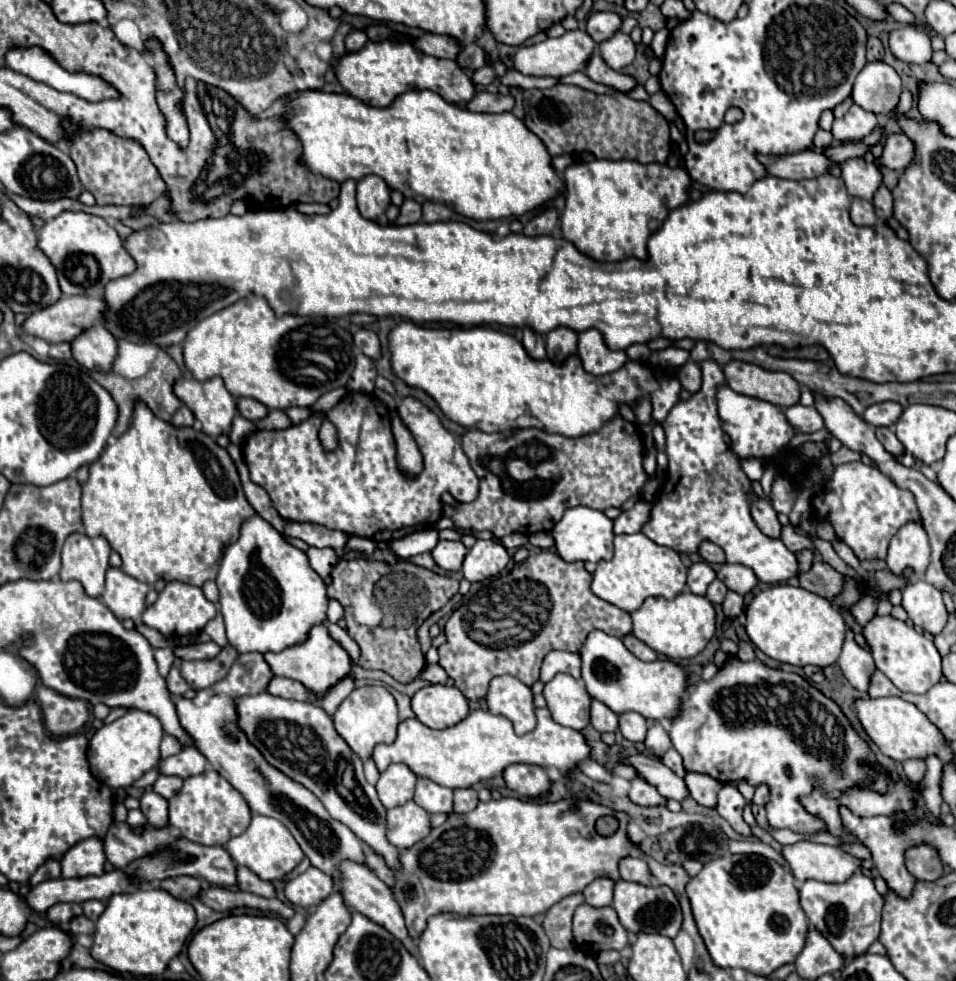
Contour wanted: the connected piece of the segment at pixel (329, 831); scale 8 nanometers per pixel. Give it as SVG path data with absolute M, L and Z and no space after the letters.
M261 653L239 655L227 677L213 687L197 691L193 699L175 697L179 721L183 729L195 739L197 749L207 757L209 765L245 797L251 811L279 819L297 839L311 865L335 879L339 877L339 873L335 873L335 865L339 865L343 857L351 857L351 861L363 861L363 843L349 827L335 821L309 789L269 765L237 727L233 699L239 695L263 693L271 677L273 673Z

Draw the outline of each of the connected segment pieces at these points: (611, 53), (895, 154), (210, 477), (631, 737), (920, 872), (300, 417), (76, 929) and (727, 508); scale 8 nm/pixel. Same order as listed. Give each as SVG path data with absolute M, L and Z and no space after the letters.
M617 31L611 39L599 43L599 51L601 51L601 57L605 59L605 63L611 69L619 71L619 69L633 63L637 47L635 47L635 43L633 43L633 39L629 35Z
M887 135L885 143L883 143L883 159L881 163L889 169L897 169L903 171L907 169L907 165L915 159L915 143L903 135Z
M139 403L133 413L131 427L111 445L103 455L91 463L89 479L81 495L83 525L89 537L105 537L109 545L121 555L123 571L143 583L153 585L163 579L181 581L203 587L219 573L219 557L231 541L239 539L239 529L255 509L247 503L237 469L229 453L215 443L213 437L193 427L177 429L171 423L157 419L147 405Z
M633 711L623 713L623 715L619 715L619 731L627 741L639 743L645 739L647 721L639 713L633 713Z
M915 845L911 849L907 849L907 871L917 879L917 881L935 881L935 877L939 877L939 873L929 873L925 867L925 861L929 857L935 857L937 853L933 851L931 845Z
M292 407L285 410L286 414L290 418L292 424L299 424L301 421L308 419L311 415L321 415L323 422L328 421L323 412L311 412L308 407Z
M79 915L79 917L75 917L75 919L71 919L69 921L69 929L71 929L71 933L73 935L91 935L93 933L93 921L91 919L87 919L85 915Z
M703 361L701 371L703 371L703 385L699 393L695 393L687 401L679 401L669 411L667 419L661 423L667 437L667 449L665 449L667 459L669 459L667 485L659 493L661 499L655 501L651 507L651 521L647 521L647 525L643 525L641 531L657 545L669 547L677 553L697 553L703 541L711 541L725 551L727 563L747 565L749 569L753 569L753 573L757 575L761 583L787 581L797 575L797 559L779 539L771 539L763 535L759 527L755 525L751 517L751 493L753 493L751 481L747 479L739 463L739 457L729 449L729 445L723 439L723 429L717 415L715 397L717 397L717 387L725 383L725 375L715 361Z

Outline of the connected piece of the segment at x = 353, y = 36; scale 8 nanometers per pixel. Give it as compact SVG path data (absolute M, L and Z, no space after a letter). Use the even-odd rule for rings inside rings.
M351 31L345 39L345 51L347 53L357 53L365 43L367 43L367 35L363 31Z

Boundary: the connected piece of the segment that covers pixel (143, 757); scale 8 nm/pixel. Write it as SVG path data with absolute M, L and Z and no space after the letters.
M129 709L123 717L115 719L109 725L103 725L91 737L87 757L93 777L111 789L125 789L133 785L143 773L151 771L161 761L159 757L161 739L163 727L157 717L139 709Z

